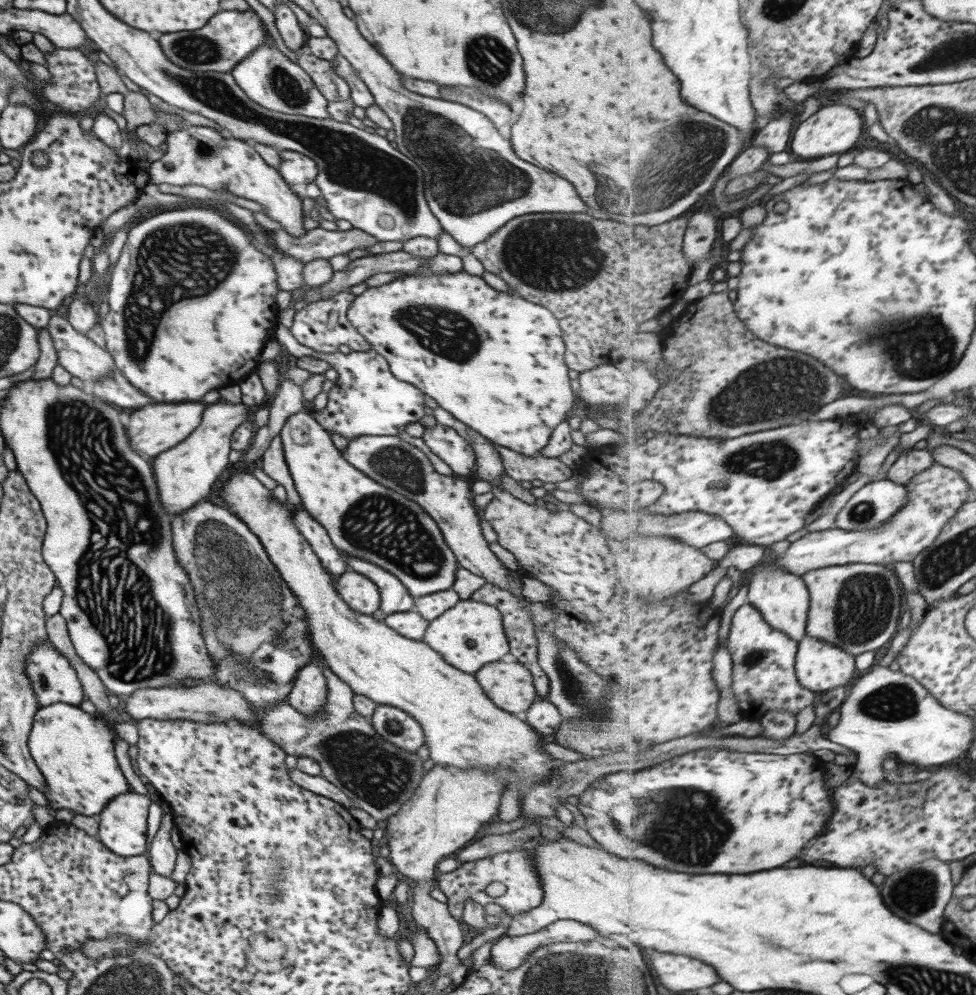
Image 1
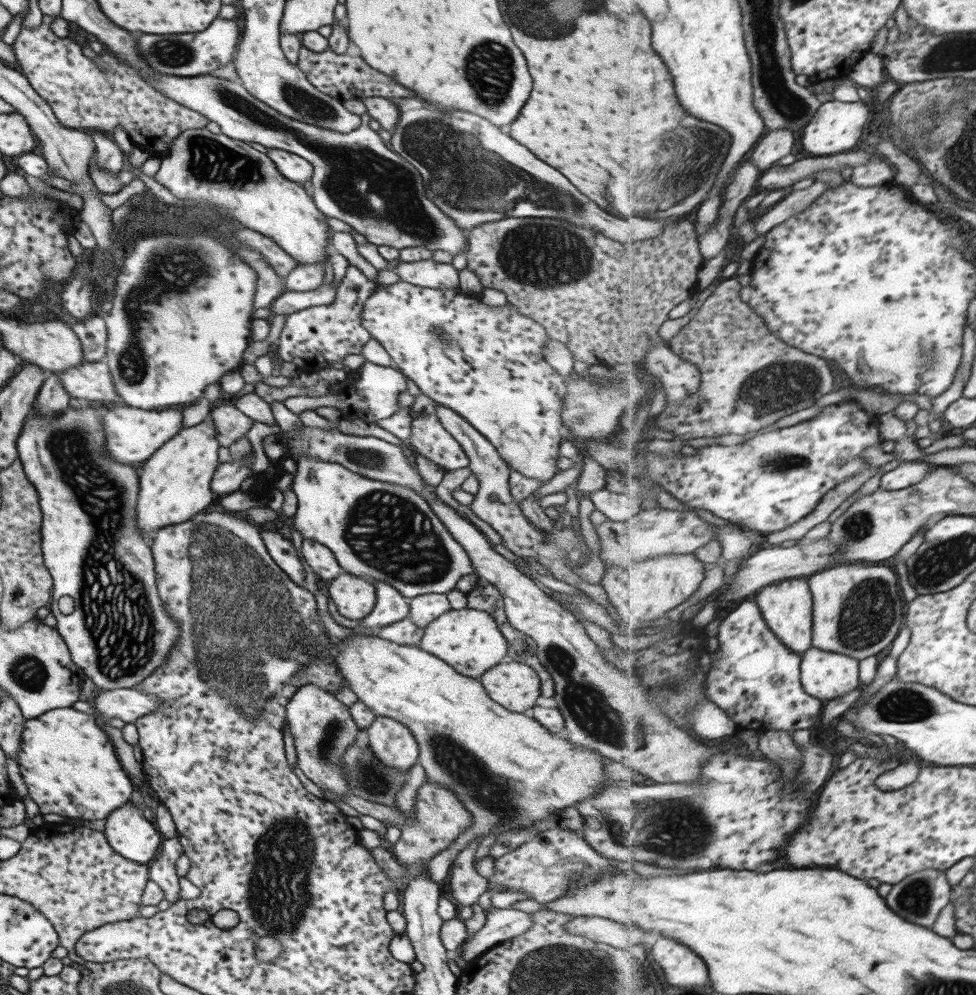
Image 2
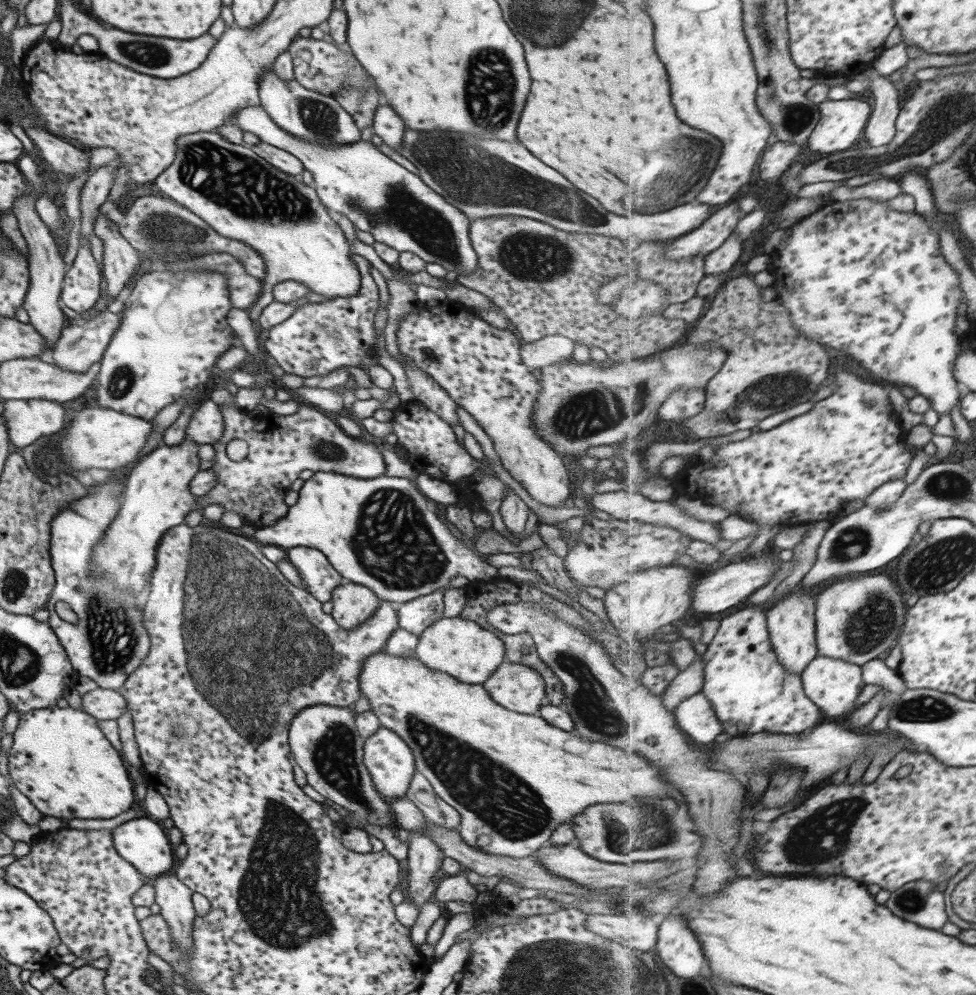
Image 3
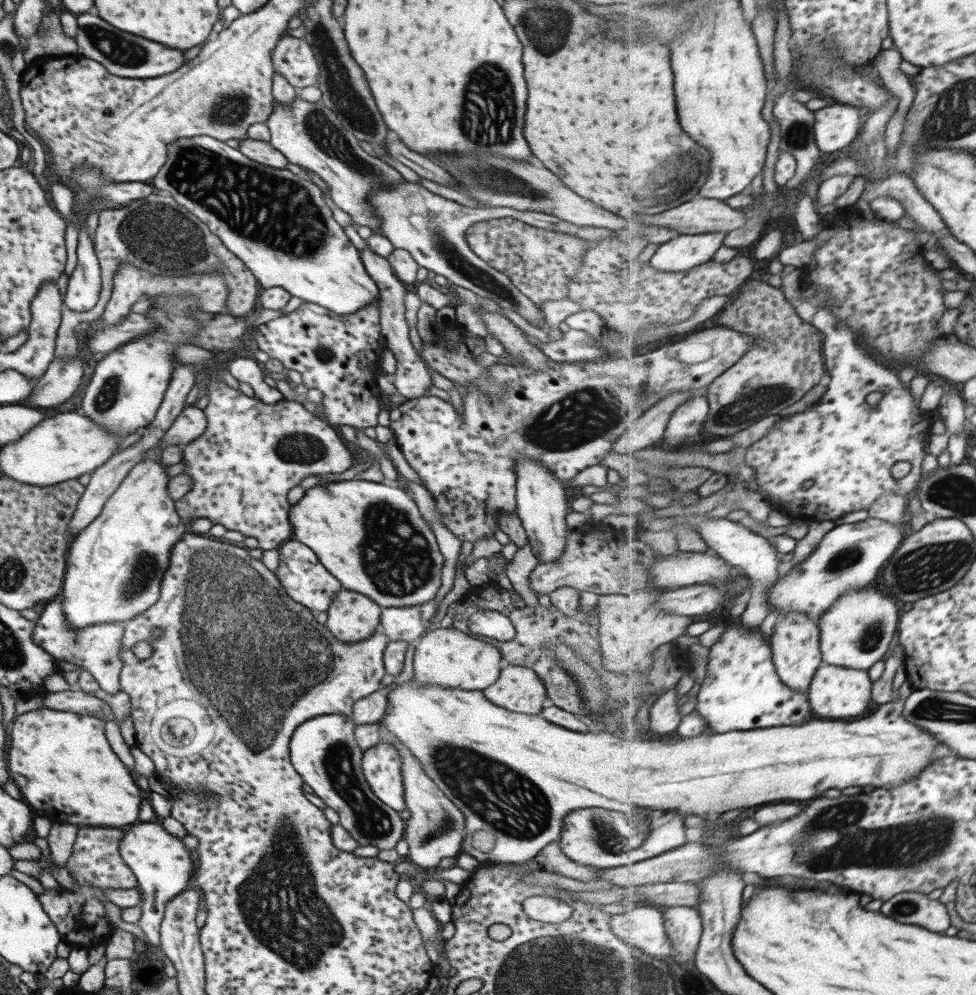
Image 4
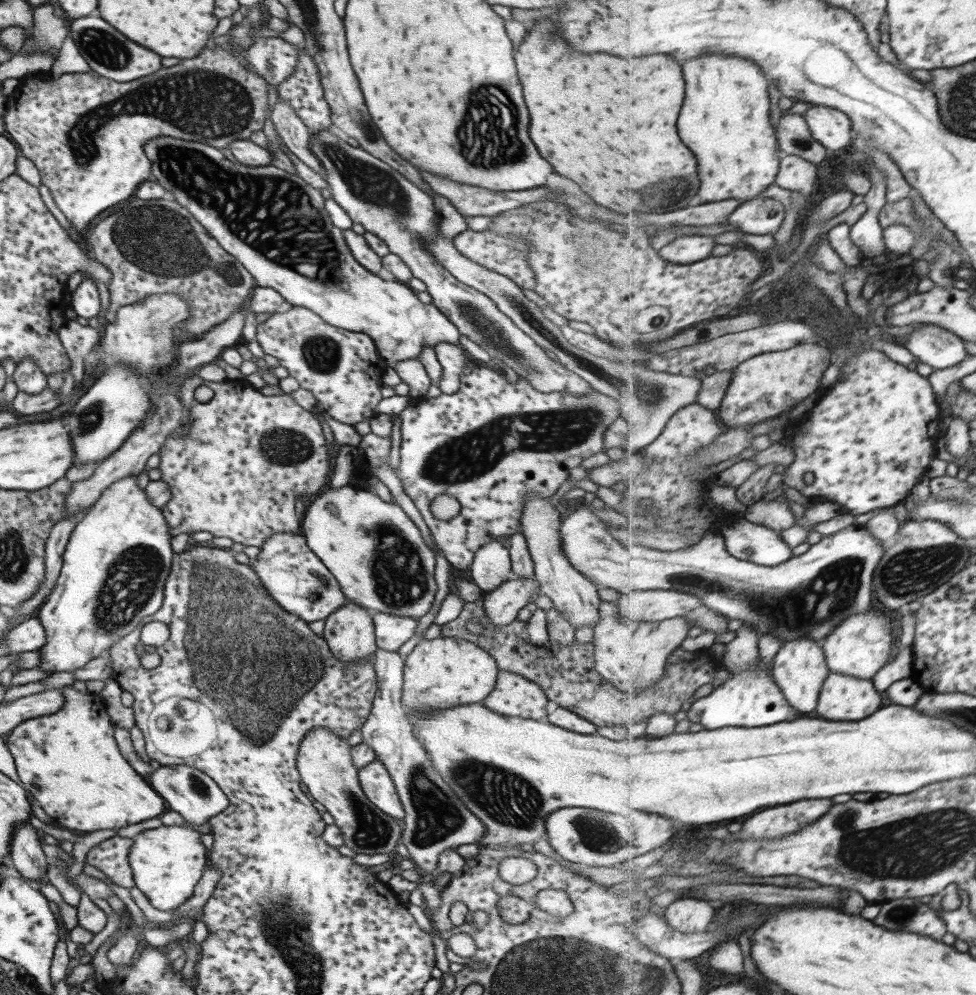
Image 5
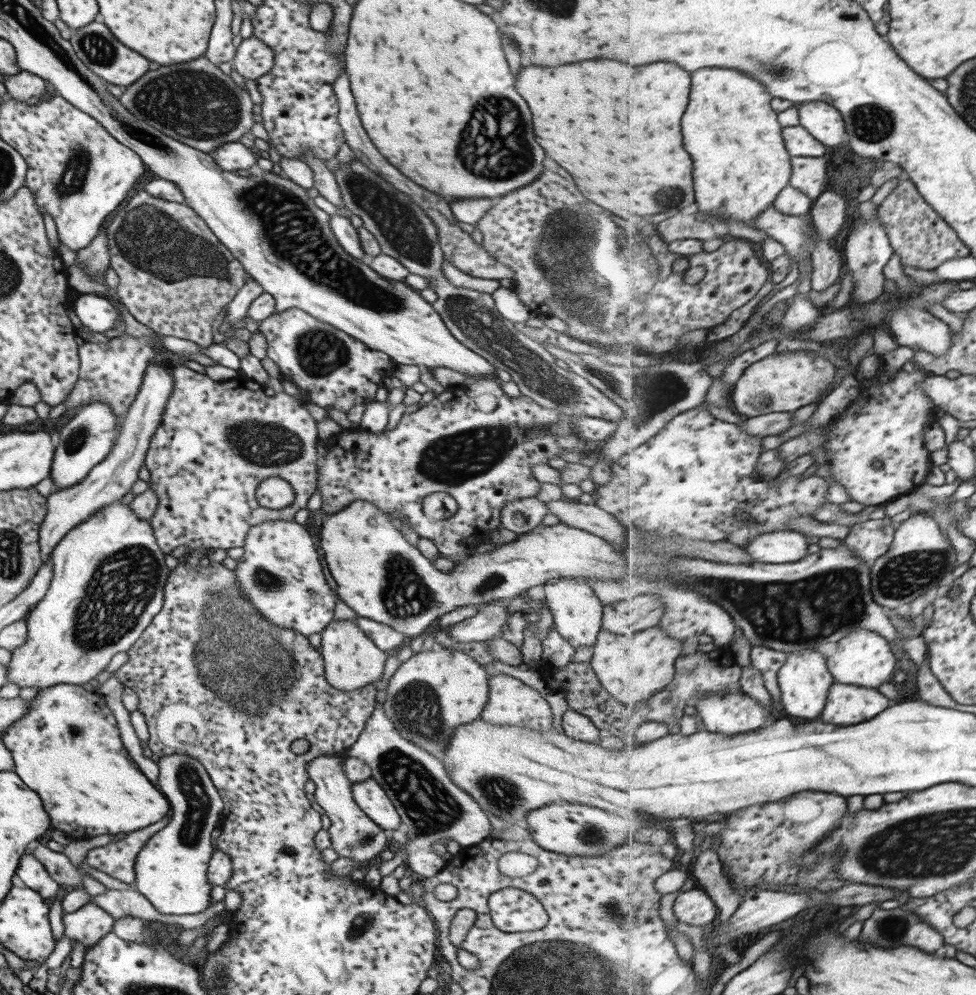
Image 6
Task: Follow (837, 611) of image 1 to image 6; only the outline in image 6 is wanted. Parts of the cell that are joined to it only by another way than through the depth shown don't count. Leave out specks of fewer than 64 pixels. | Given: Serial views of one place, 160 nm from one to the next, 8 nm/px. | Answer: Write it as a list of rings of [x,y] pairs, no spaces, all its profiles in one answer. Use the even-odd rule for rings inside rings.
[[[856,628],[837,642],[836,651],[828,658],[828,667],[836,683],[878,689],[883,683],[892,682],[897,666],[897,656],[891,650],[888,638],[868,628]]]

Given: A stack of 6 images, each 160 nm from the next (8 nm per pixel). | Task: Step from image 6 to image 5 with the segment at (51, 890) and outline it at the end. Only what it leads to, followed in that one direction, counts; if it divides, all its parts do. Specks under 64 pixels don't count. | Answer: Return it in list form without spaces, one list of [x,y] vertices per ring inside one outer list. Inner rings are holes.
[[[28,821],[17,825],[12,830],[8,855],[22,879],[34,885],[49,884],[45,878],[49,859],[41,851],[37,834],[39,831],[31,827]]]

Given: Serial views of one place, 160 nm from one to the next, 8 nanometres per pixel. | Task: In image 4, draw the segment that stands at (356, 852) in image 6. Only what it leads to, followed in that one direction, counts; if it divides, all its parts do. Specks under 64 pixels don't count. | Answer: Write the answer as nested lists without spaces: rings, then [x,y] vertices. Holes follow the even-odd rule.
[[[322,714],[309,718],[295,728],[289,738],[288,754],[293,769],[302,779],[303,784],[312,790],[325,806],[339,816],[338,825],[343,827],[358,846],[376,846],[378,850],[393,849],[399,838],[402,838],[404,821],[395,810],[391,810],[375,798],[361,772],[362,751],[354,740],[354,722],[349,715]]]

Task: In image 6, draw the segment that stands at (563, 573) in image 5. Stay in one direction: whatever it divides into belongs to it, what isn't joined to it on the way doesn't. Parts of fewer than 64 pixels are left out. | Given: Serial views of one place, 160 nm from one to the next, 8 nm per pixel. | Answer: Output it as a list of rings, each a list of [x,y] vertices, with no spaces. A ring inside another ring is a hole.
[[[557,577],[543,584],[544,606],[552,614],[556,631],[574,648],[591,647],[601,626],[602,603],[597,598],[594,585],[581,580],[572,581]]]

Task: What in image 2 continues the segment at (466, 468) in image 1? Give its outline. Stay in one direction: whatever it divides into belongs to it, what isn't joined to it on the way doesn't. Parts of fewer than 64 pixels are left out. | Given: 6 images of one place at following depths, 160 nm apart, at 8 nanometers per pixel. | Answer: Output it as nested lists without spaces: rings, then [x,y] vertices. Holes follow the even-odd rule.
[[[414,414],[409,444],[434,462],[443,471],[457,470],[466,464],[459,443],[449,434],[433,414]]]

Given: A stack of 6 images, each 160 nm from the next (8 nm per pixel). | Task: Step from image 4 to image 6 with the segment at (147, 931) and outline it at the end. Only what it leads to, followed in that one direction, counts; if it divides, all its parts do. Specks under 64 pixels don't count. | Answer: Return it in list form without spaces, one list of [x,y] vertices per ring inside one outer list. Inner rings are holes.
[[[171,754],[159,758],[157,790],[165,797],[171,810],[171,820],[141,847],[134,860],[134,883],[137,892],[140,892],[157,912],[168,915],[195,914],[205,909],[209,902],[211,885],[207,883],[207,868],[211,858],[213,839],[211,831],[214,824],[220,821],[220,810],[224,806],[213,783],[210,782],[207,772],[197,760],[185,754]]]

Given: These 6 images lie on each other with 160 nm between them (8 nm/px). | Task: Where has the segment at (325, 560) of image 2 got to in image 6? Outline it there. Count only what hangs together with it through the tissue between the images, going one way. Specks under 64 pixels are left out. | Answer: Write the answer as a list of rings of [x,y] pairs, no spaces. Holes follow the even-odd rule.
[[[267,521],[250,526],[243,543],[243,554],[235,560],[234,581],[267,621],[306,637],[329,624],[336,592],[329,588],[312,536],[295,521]]]

